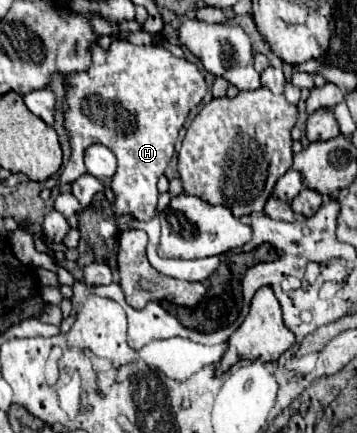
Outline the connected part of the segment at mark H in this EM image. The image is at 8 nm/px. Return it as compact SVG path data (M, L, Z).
M113 40L107 50L101 48L99 44L93 44L89 48L89 54L91 54L89 70L63 76L65 82L63 118L65 118L65 130L69 132L71 156L65 168L61 170L61 182L72 183L86 173L85 150L92 144L105 144L117 156L117 172L111 178L111 190L115 192L113 212L117 216L131 214L139 220L149 220L155 216L157 210L157 196L159 196L157 178L165 172L175 152L175 140L189 110L203 100L207 92L207 82L195 64L173 56L167 48L157 44L137 46L127 40Z

